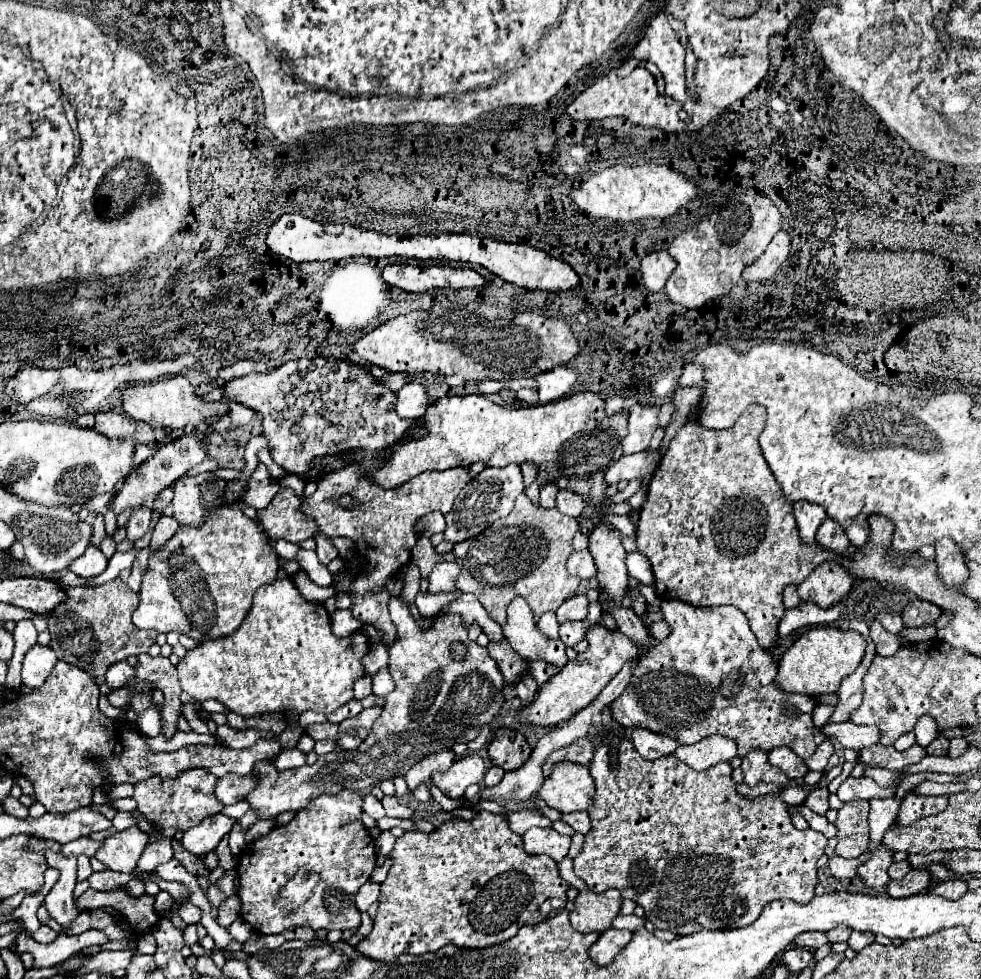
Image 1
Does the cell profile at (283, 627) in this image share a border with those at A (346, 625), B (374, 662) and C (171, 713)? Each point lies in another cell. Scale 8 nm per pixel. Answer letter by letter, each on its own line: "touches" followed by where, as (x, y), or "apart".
A: touches (338, 635)
B: touches (362, 657)
C: touches (178, 678)

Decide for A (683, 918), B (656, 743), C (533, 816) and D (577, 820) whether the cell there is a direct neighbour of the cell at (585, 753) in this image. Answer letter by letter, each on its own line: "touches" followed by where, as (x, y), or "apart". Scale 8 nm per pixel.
A: touches (593, 753)
B: apart
C: apart
D: apart

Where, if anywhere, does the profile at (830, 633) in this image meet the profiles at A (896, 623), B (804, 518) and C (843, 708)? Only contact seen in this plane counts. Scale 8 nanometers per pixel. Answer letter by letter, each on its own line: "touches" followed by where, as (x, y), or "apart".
A: apart
B: apart
C: touches (853, 668)

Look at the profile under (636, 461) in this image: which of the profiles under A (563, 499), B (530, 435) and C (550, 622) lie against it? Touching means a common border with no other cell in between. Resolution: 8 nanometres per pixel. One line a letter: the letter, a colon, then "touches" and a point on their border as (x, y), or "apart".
A: apart
B: touches (606, 471)
C: apart

